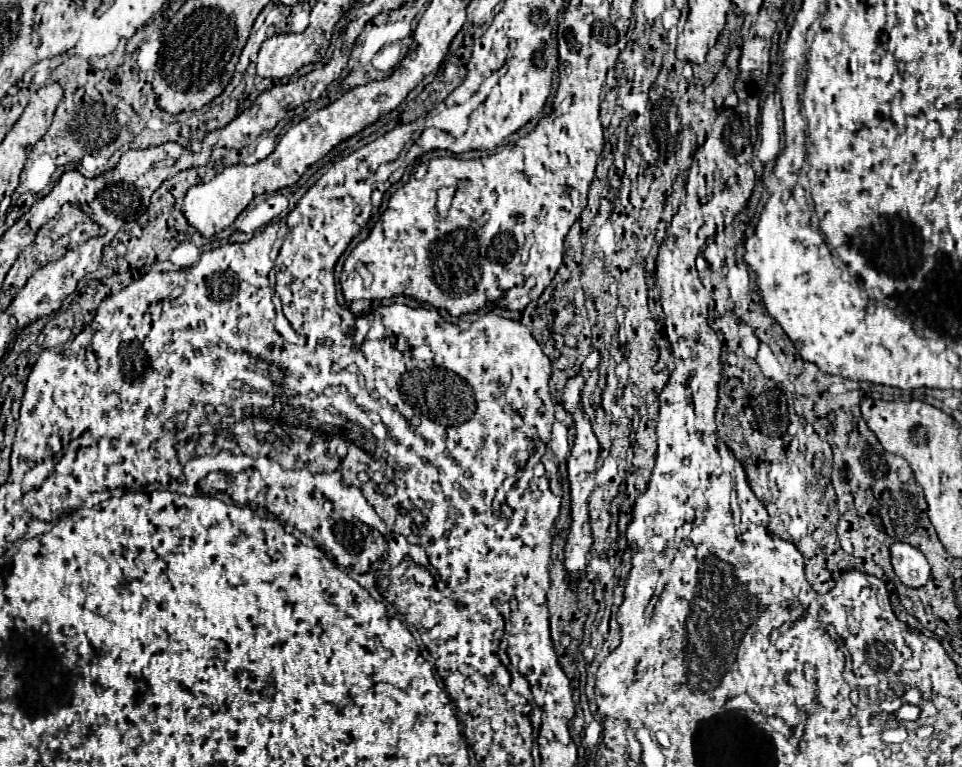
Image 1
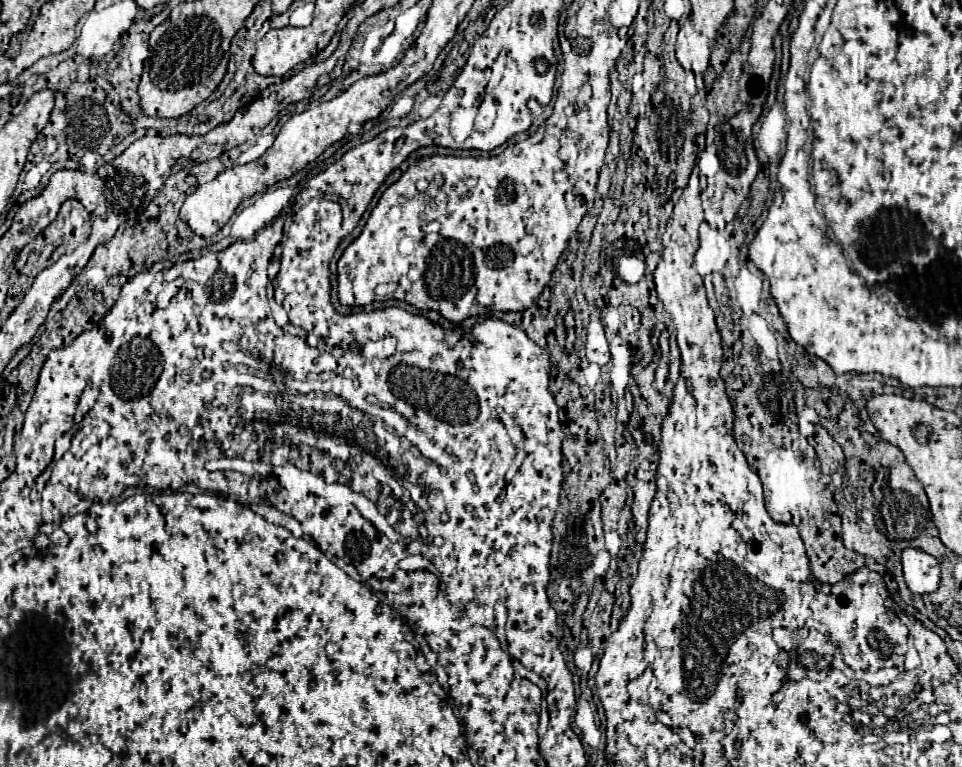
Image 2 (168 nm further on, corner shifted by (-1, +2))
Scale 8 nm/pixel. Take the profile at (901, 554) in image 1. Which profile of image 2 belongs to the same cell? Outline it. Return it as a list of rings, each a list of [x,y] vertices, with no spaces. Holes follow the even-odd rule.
[[[907,548],[901,560],[903,560],[905,582],[911,592],[931,594],[939,588],[941,568],[939,568],[939,562],[931,554],[917,548]]]

